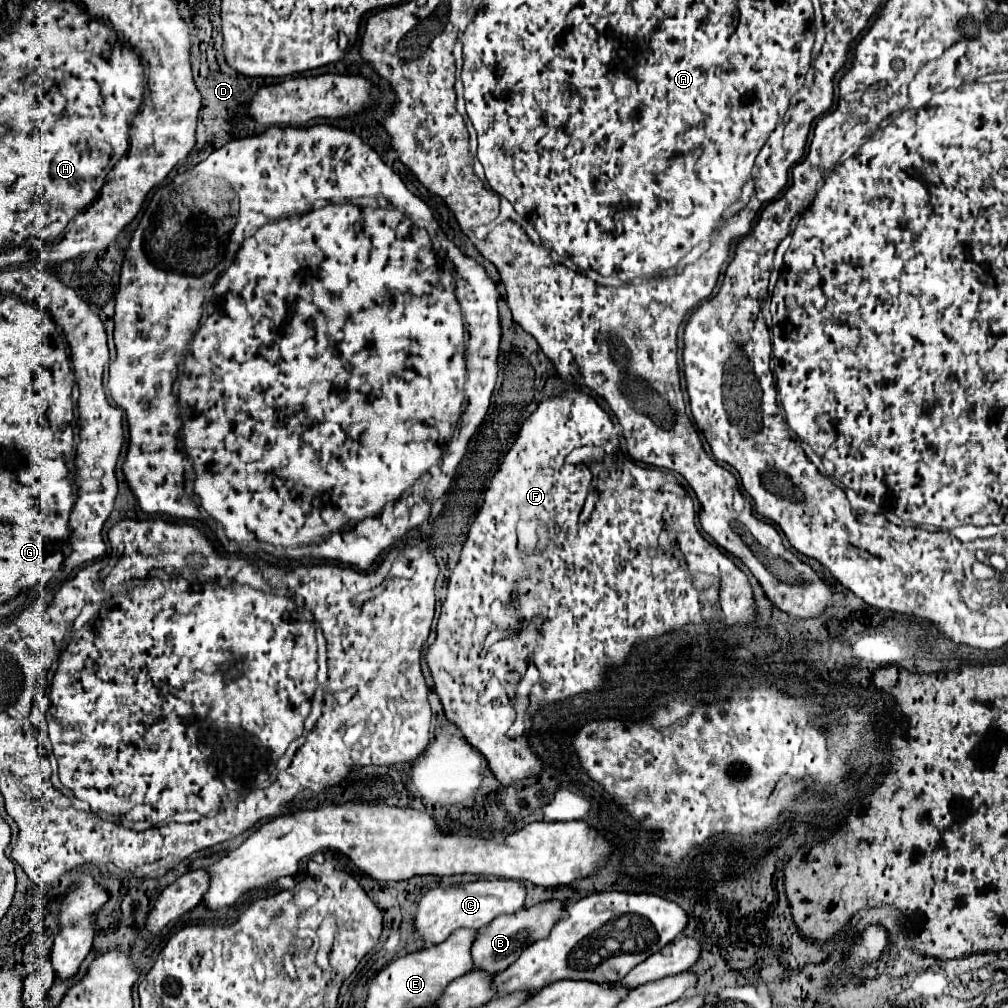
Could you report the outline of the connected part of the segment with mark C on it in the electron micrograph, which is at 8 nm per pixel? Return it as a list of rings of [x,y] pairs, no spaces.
[[[479,879],[465,885],[437,887],[423,895],[415,915],[415,929],[427,945],[445,941],[455,929],[481,929],[503,913],[515,913],[523,907],[527,889],[523,881],[505,879]]]

